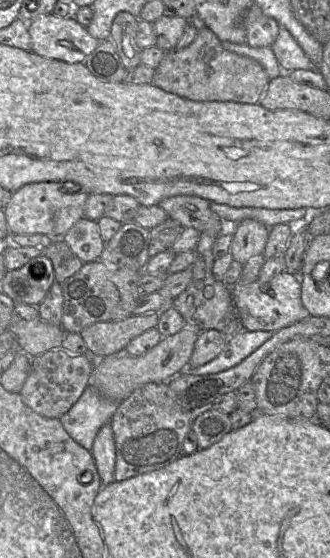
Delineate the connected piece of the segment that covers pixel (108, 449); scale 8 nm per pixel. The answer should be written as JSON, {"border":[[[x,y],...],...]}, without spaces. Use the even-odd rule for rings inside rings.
{"border":[[[110,422],[103,425],[97,433],[91,449],[91,454],[102,484],[105,485],[114,482],[116,453]]]}

